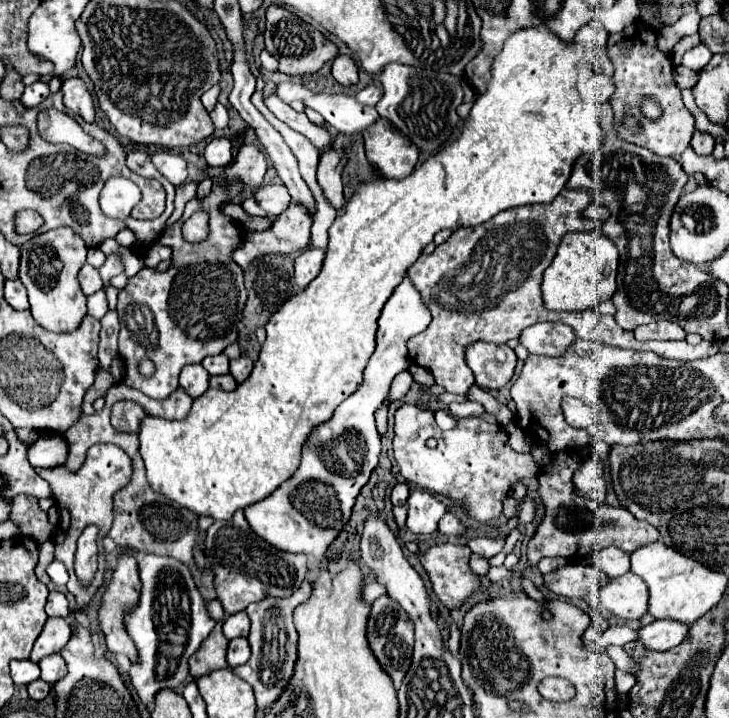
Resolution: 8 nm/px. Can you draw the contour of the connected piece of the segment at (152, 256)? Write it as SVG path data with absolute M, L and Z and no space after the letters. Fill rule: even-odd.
M154 242L154 246L150 246L150 250L146 250L146 258L144 258L144 264L148 268L154 268L156 264L160 264L163 260L168 260L172 256L172 249L158 242Z

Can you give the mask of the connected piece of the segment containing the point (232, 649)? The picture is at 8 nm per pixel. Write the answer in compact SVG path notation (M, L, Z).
M246 638L230 640L230 646L228 646L228 664L234 668L234 666L244 664L248 658L250 658L250 644L248 644L248 640Z

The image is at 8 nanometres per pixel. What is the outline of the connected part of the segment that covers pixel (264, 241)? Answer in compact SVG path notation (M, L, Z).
M292 202L292 206L274 220L270 230L248 234L244 244L236 248L234 260L248 270L250 262L266 254L292 254L300 252L310 244L312 218L302 206Z

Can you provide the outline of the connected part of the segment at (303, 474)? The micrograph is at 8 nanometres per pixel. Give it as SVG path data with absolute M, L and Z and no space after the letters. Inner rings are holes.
M404 278L402 286L388 298L382 316L378 320L376 350L364 368L362 386L350 394L332 414L330 420L316 426L302 446L302 460L294 476L278 486L268 498L244 508L244 516L250 528L270 542L274 548L294 554L312 554L316 560L324 560L328 546L336 540L352 514L352 506L360 488L368 482L372 470L378 464L382 450L380 434L376 430L374 414L384 406L394 376L410 366L406 342L426 330L430 324L430 312L424 306L418 290L410 278Z

